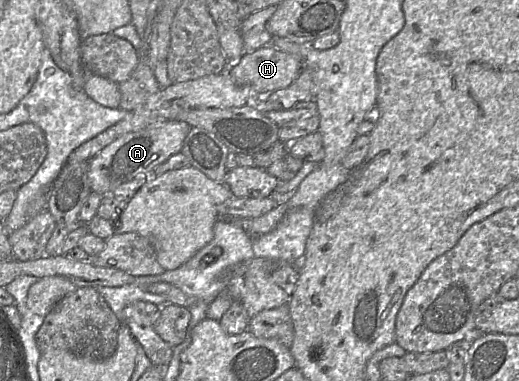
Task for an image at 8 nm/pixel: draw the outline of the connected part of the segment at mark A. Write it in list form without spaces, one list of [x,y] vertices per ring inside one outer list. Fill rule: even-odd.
[[[166,121],[118,137],[89,161],[88,179],[92,192],[104,196],[138,175],[151,175],[158,165],[181,152],[190,130],[186,122]]]

